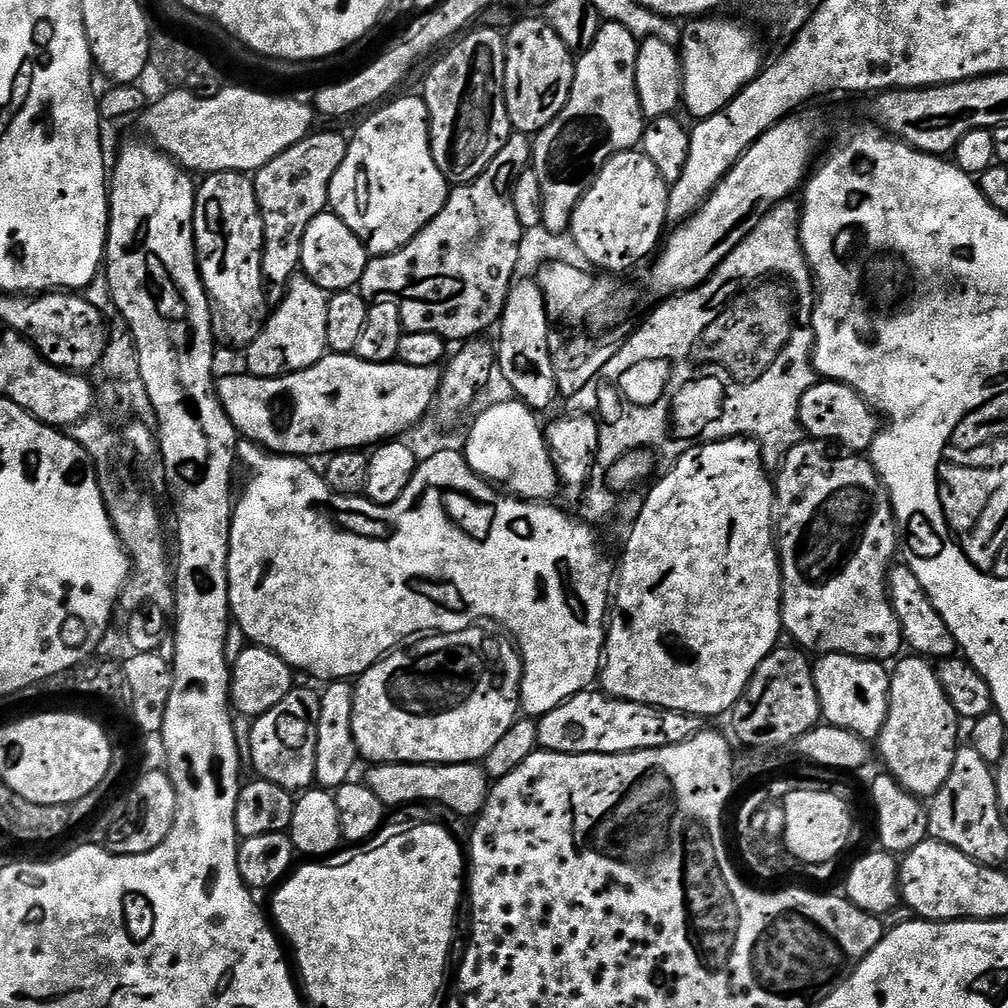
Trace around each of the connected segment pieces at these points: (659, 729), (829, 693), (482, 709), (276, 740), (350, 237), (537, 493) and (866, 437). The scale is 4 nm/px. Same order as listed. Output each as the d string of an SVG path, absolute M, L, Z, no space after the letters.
M585 690L536 720L537 745L558 754L626 754L678 746L702 731L701 717L642 702L616 700L603 691Z
M829 652L815 661L812 677L820 699L820 715L825 721L872 742L879 737L888 717L890 672L881 661L860 660L856 656Z
M473 626L461 632L425 635L423 638L417 639L411 646L404 646L397 651L388 653L384 659L374 666L370 666L370 670L366 670L359 676L354 684L356 694L354 696L352 729L357 753L363 759L365 756L372 764L474 764L483 761L484 757L490 754L490 750L494 750L495 744L502 739L502 734L506 734L506 730L513 728L521 715L520 683L524 667L520 661L520 653L517 652L515 644L507 635L495 636L494 633L487 632L484 628L487 627Z
M300 686L293 687L290 694L286 694L286 698L282 698L282 702L278 702L278 706L274 706L274 710L266 710L266 714L255 717L251 721L252 733L248 736L248 744L246 740L246 752L252 755L252 764L256 767L255 775L262 780L268 780L276 786L284 788L286 791L293 794L299 793L301 790L307 790L313 787L316 775L314 774L314 758L318 750L318 718L320 717L320 692L312 688L300 688Z
M326 210L318 214L318 218L310 222L310 226L306 226L306 238L302 238L300 266L303 275L309 276L315 284L322 286L325 292L335 294L355 289L369 259L363 242L356 237L354 230L350 230L350 226L346 226L346 222L342 222L342 218L336 216L335 212Z
M516 398L511 399L490 405L473 422L468 441L462 445L464 458L477 476L483 476L493 485L503 486L519 499L551 501L561 483L548 453L545 429L536 425L537 413L527 404Z
M821 379L813 384L800 400L800 426L816 442L829 440L841 444L841 449L852 454L864 454L872 447L877 434L882 430L882 420L867 400L863 400L854 389L837 380Z

